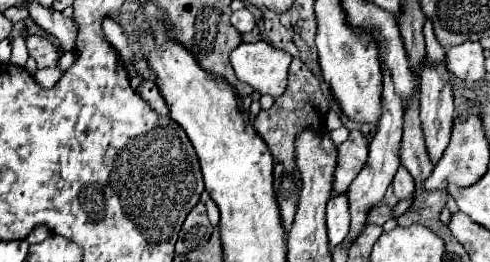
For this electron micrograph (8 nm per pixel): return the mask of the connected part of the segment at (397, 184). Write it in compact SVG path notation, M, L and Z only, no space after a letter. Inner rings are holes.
M399 167L399 171L395 173L393 189L395 189L395 195L399 199L407 199L407 197L411 197L415 193L415 183L413 183L409 171L405 171L403 167Z

